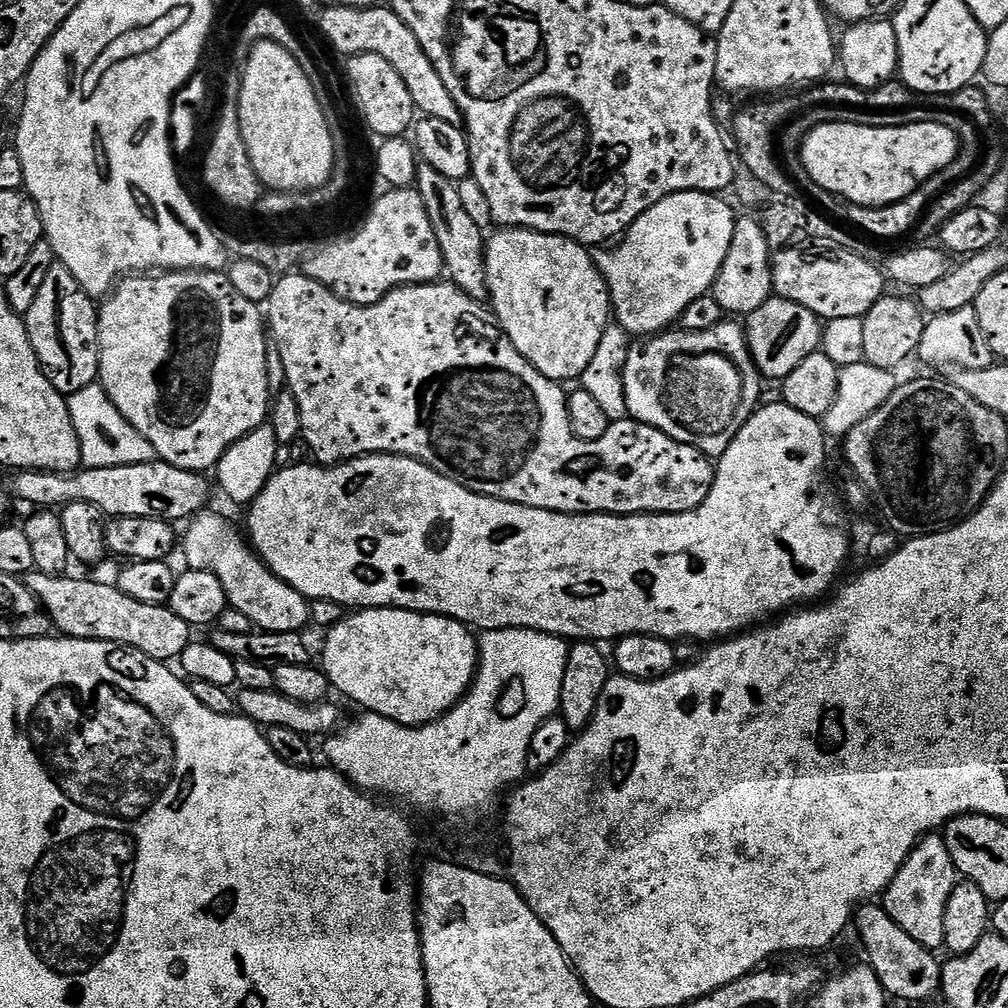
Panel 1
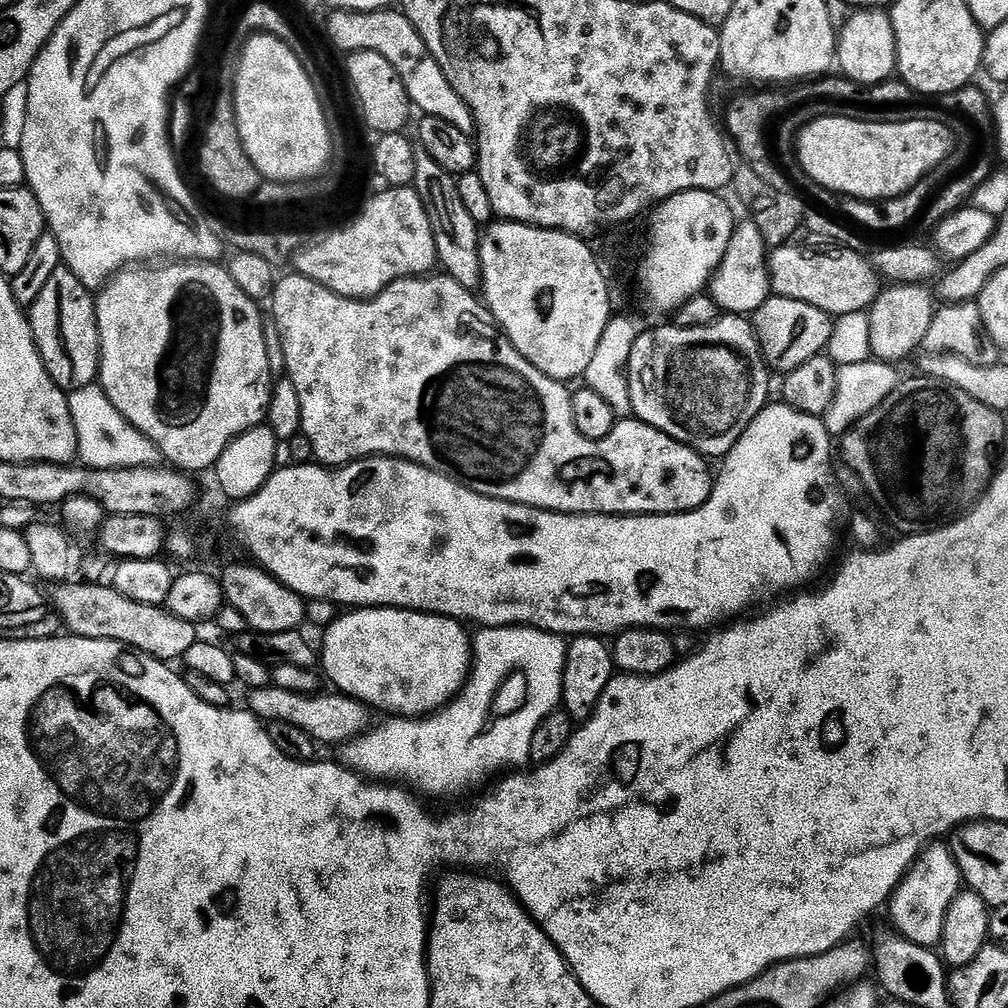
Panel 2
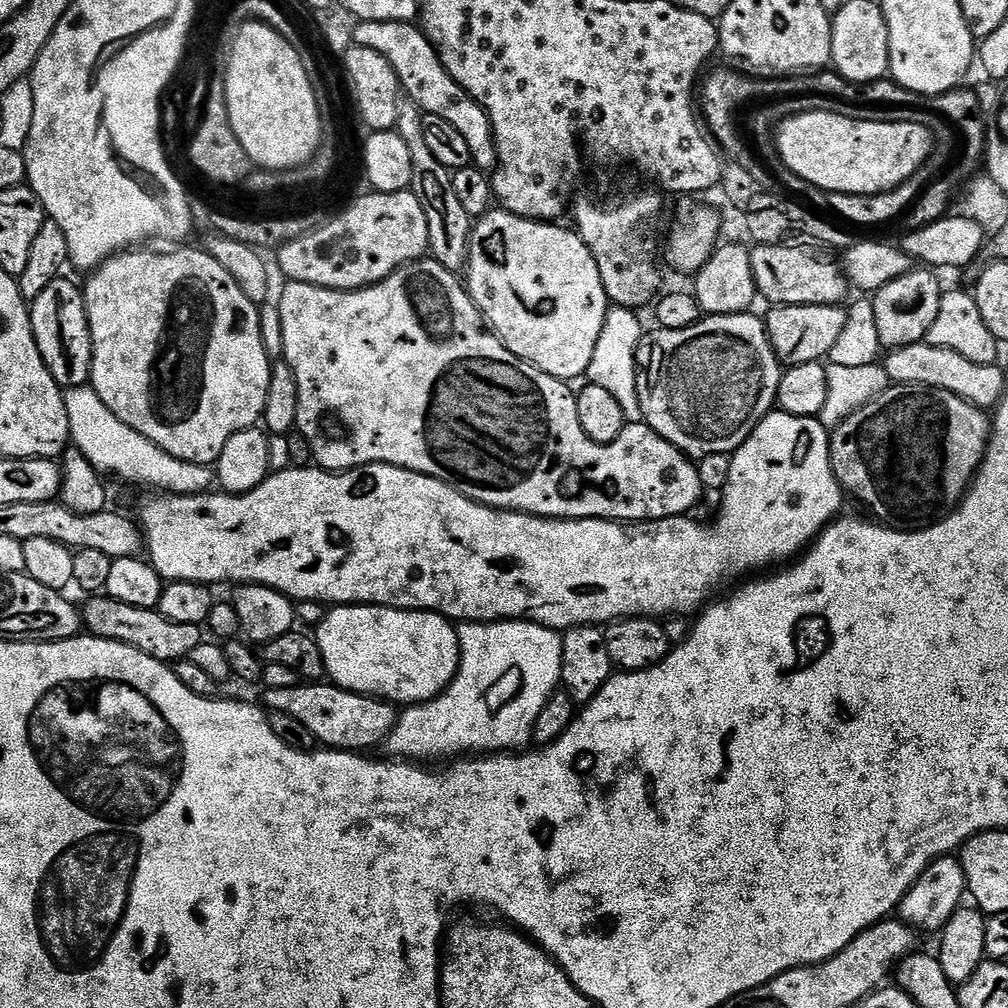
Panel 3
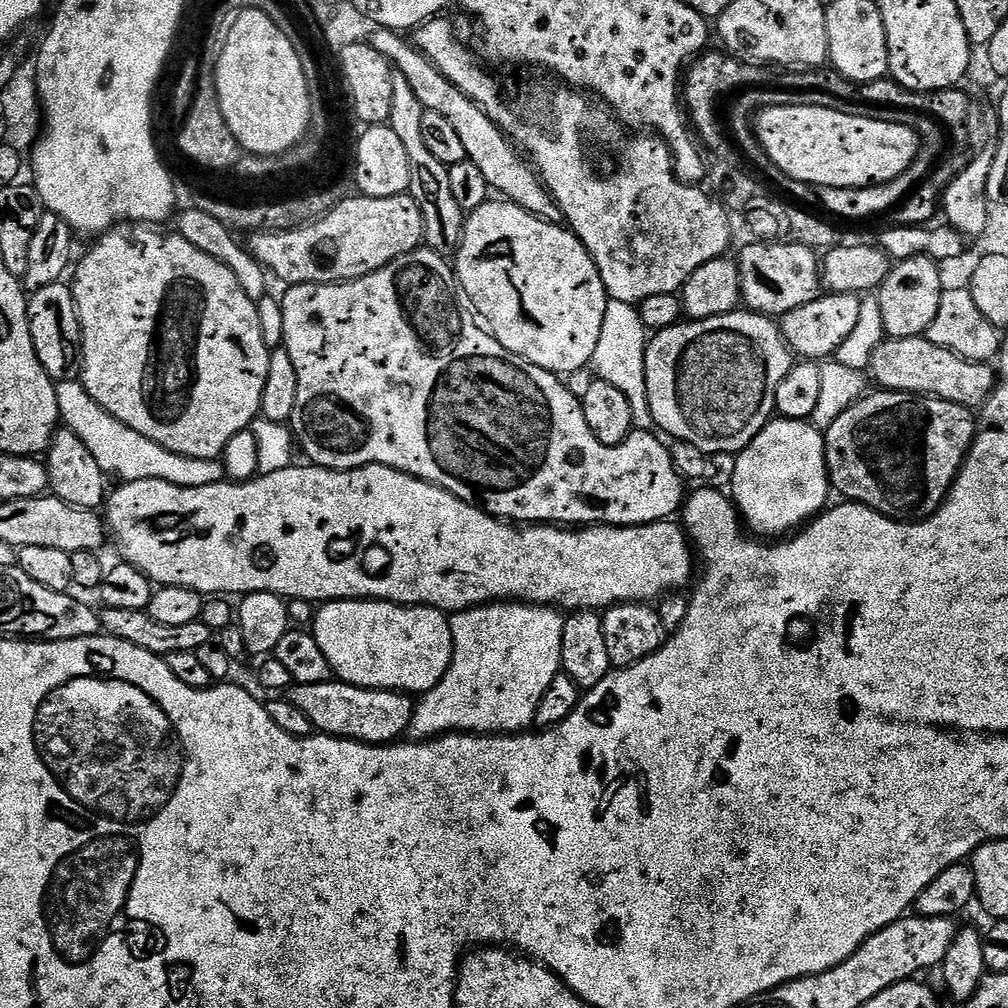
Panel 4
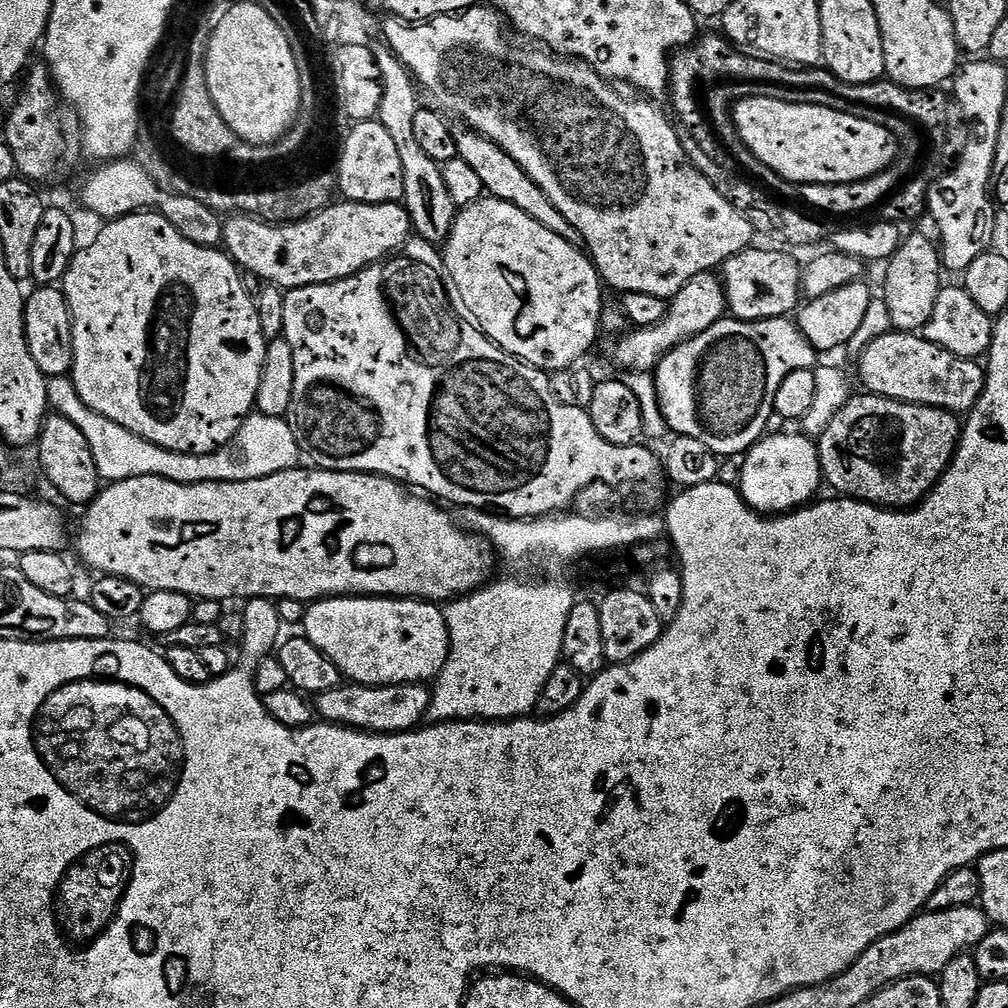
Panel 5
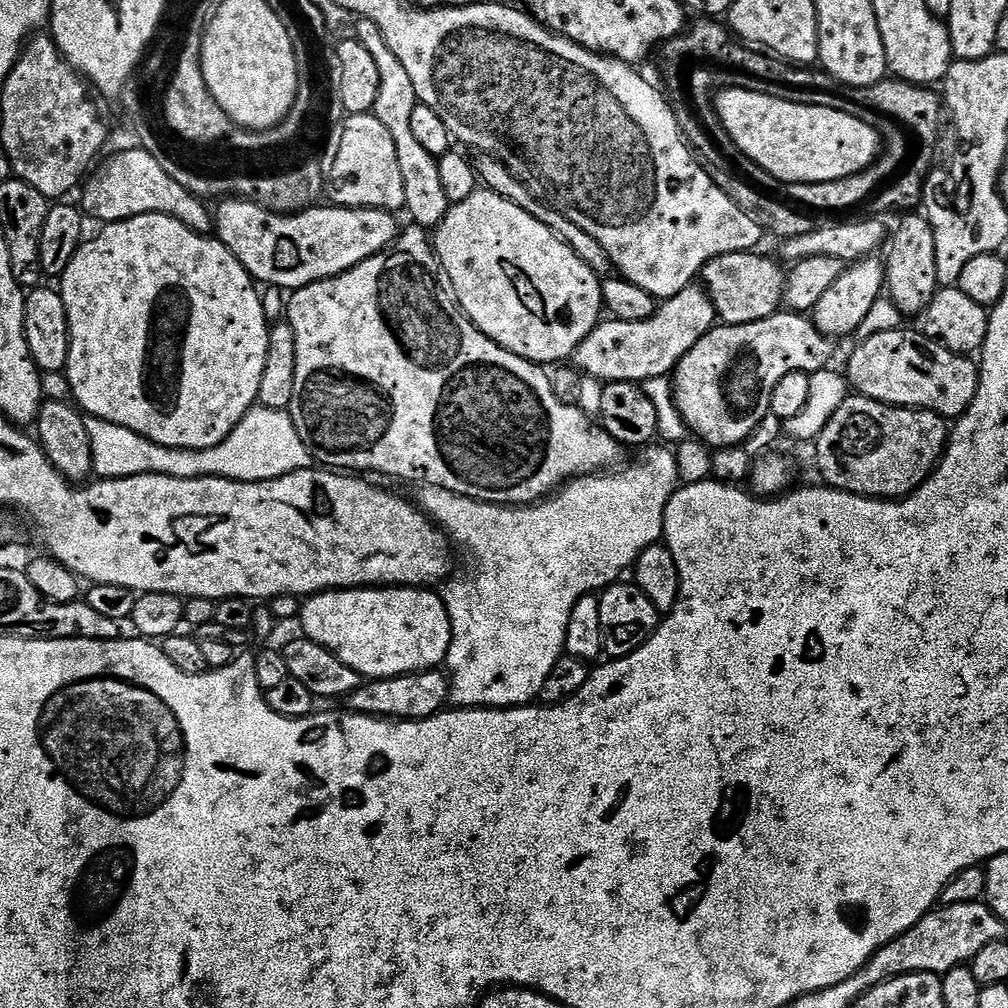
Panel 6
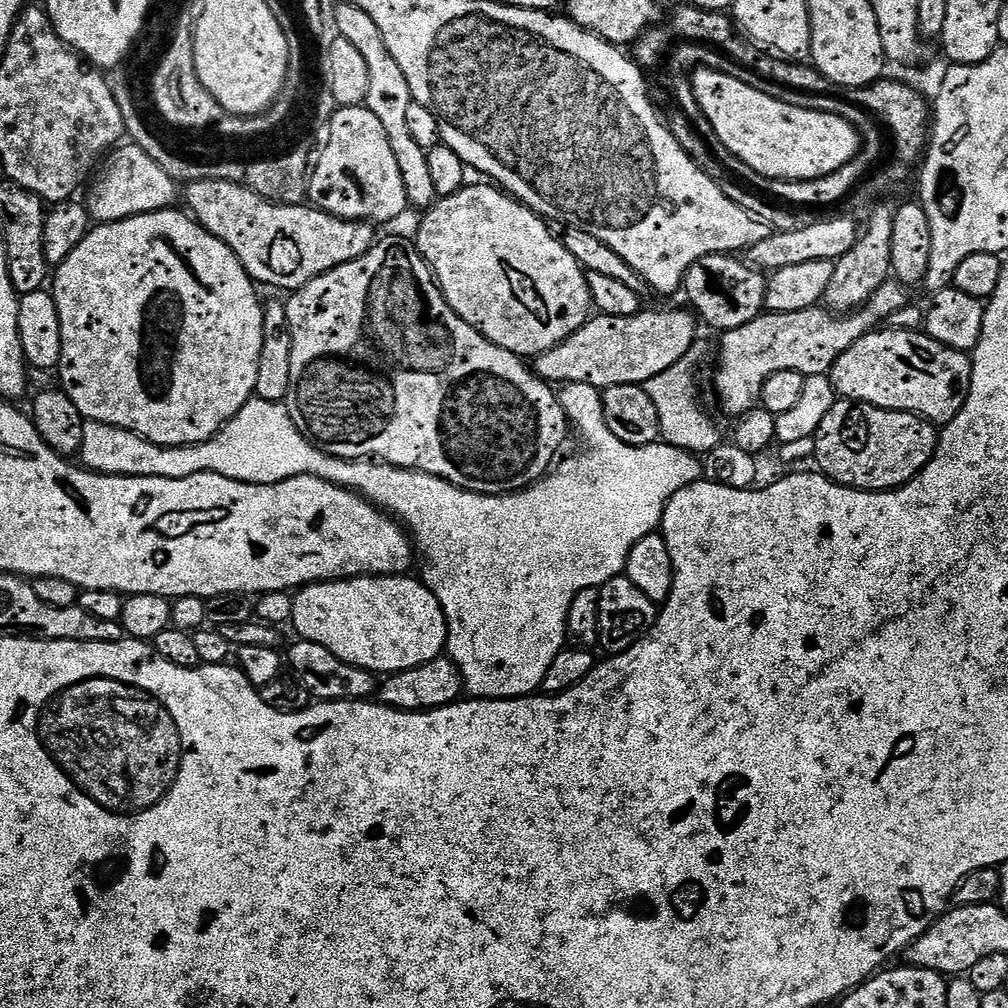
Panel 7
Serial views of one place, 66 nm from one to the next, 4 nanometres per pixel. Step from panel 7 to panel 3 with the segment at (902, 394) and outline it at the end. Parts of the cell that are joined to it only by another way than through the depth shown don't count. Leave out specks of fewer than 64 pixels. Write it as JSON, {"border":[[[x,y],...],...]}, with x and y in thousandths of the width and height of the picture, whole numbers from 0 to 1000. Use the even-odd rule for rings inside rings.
{"border":[[[920,339],[887,345],[878,353],[875,362],[885,381],[912,381],[915,385],[938,387],[966,404],[977,407],[987,406],[992,396],[998,392],[996,369],[991,360],[962,359],[962,355],[946,351],[946,347],[923,343]]]}

